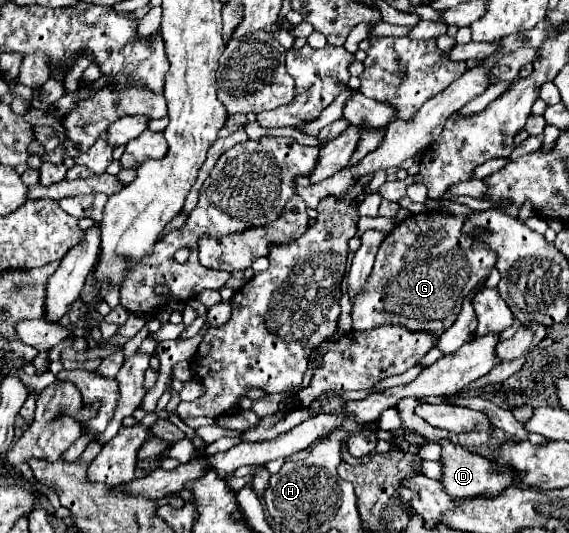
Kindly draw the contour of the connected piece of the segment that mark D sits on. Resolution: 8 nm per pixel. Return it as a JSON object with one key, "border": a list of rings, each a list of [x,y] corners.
{"border":[[[449,439],[439,441],[441,445],[441,459],[439,463],[443,465],[443,489],[451,495],[451,499],[471,499],[475,495],[483,495],[483,497],[493,497],[499,495],[499,491],[503,491],[509,485],[515,485],[519,479],[509,471],[505,473],[497,473],[495,465],[491,463],[491,459],[485,459],[481,455],[471,455],[467,449],[463,447],[455,447]]]}

